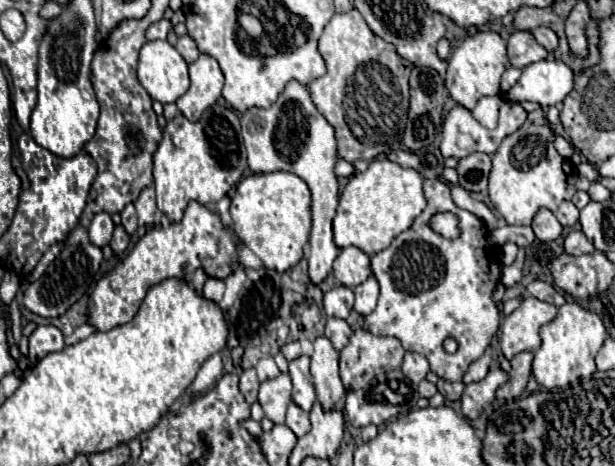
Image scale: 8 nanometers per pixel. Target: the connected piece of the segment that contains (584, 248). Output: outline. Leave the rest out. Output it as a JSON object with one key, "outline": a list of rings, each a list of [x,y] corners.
{"outline":[[[572,230],[566,240],[564,240],[564,248],[568,254],[572,256],[582,256],[582,254],[592,254],[596,248],[592,248],[592,242],[584,236],[582,230]]]}

